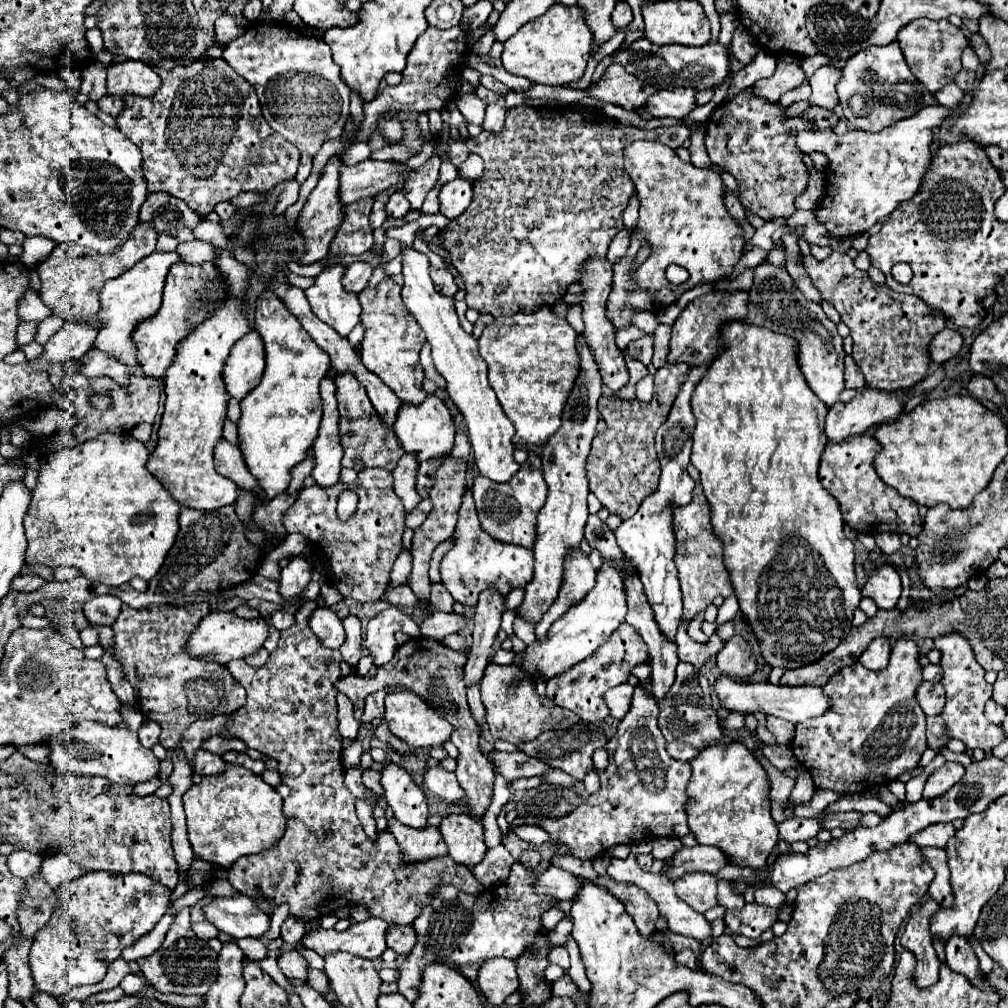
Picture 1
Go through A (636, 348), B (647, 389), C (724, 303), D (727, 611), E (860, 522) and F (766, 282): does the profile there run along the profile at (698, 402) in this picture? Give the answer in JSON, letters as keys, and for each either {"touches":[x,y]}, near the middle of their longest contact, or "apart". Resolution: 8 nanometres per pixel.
{"A":"apart","B":"apart","C":{"touches":[718,335]},"D":{"touches":[737,600]},"E":{"touches":[825,487]},"F":{"touches":[797,357]}}

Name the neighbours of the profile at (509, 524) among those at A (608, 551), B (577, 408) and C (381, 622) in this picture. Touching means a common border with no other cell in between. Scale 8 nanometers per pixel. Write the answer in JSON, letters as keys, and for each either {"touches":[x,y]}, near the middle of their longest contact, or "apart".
{"A":"apart","B":{"touches":[541,507]},"C":"apart"}

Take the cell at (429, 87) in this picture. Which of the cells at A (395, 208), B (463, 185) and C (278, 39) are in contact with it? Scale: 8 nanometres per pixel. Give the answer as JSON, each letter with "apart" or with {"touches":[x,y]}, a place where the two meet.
{"A":"apart","B":"apart","C":{"touches":[344,126]}}

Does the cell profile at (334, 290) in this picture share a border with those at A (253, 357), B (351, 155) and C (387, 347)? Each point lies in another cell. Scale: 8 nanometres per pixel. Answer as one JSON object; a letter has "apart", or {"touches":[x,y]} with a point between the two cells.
{"A":"apart","B":"apart","C":{"touches":[360,307]}}

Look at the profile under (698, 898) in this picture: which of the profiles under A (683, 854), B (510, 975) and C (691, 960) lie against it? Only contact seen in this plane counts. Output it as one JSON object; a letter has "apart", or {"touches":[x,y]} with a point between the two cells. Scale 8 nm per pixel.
{"A":{"touches":[691,871]},"B":"apart","C":"apart"}

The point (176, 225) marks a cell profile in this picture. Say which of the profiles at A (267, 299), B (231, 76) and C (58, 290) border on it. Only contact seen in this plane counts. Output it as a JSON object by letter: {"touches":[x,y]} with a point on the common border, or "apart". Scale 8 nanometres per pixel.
{"A":"apart","B":{"touches":[181,200]},"C":{"touches":[151,226]}}

